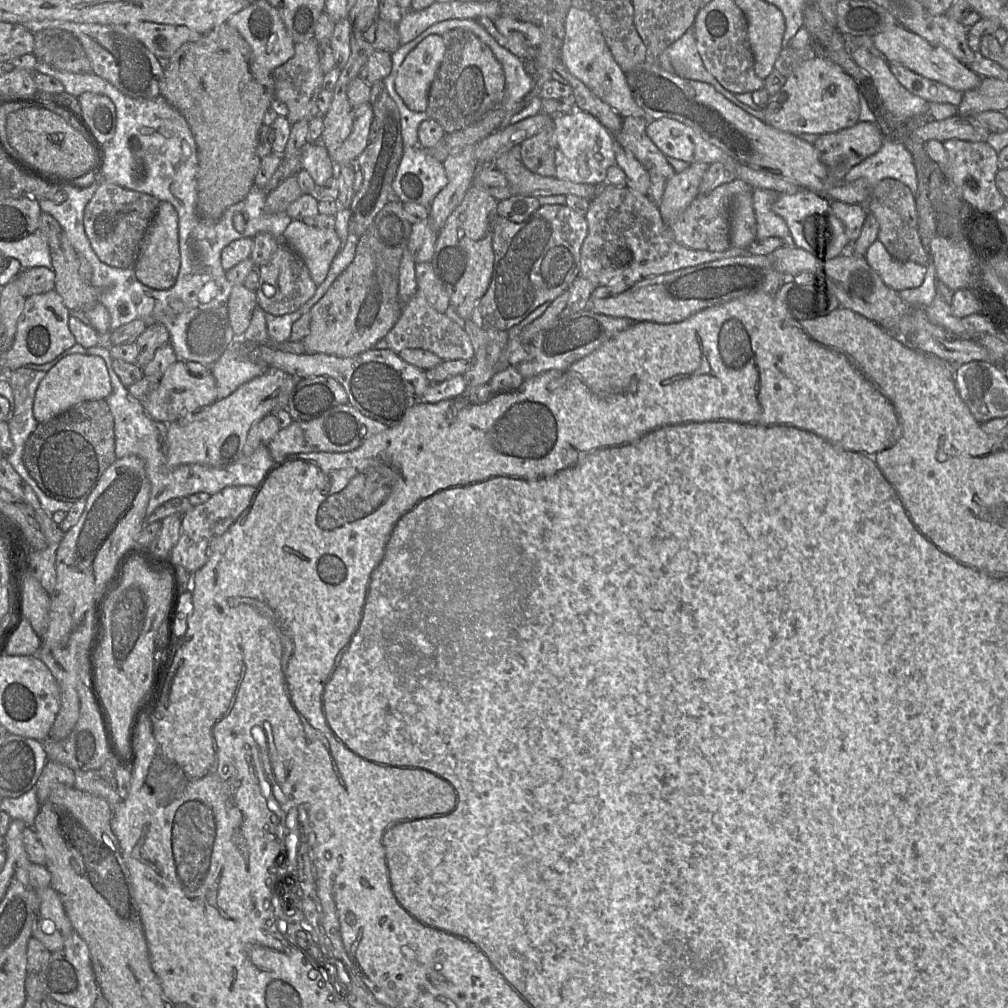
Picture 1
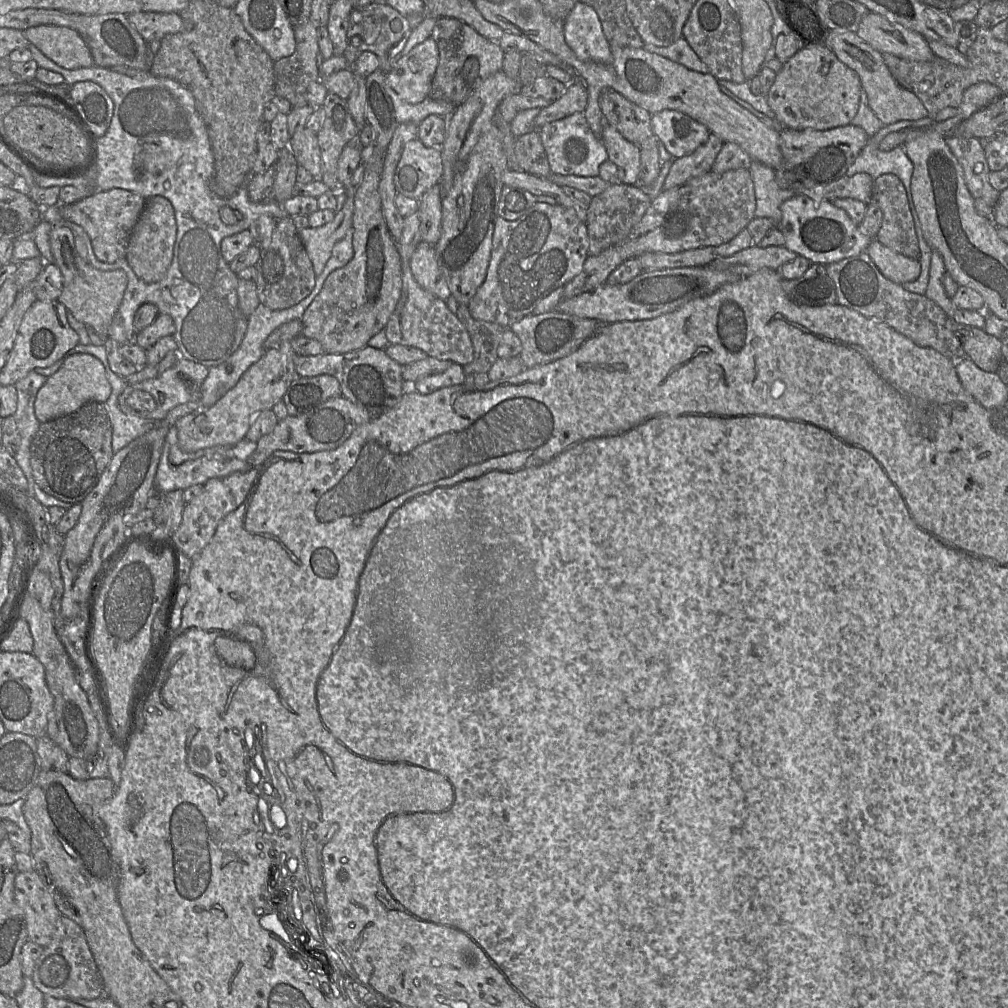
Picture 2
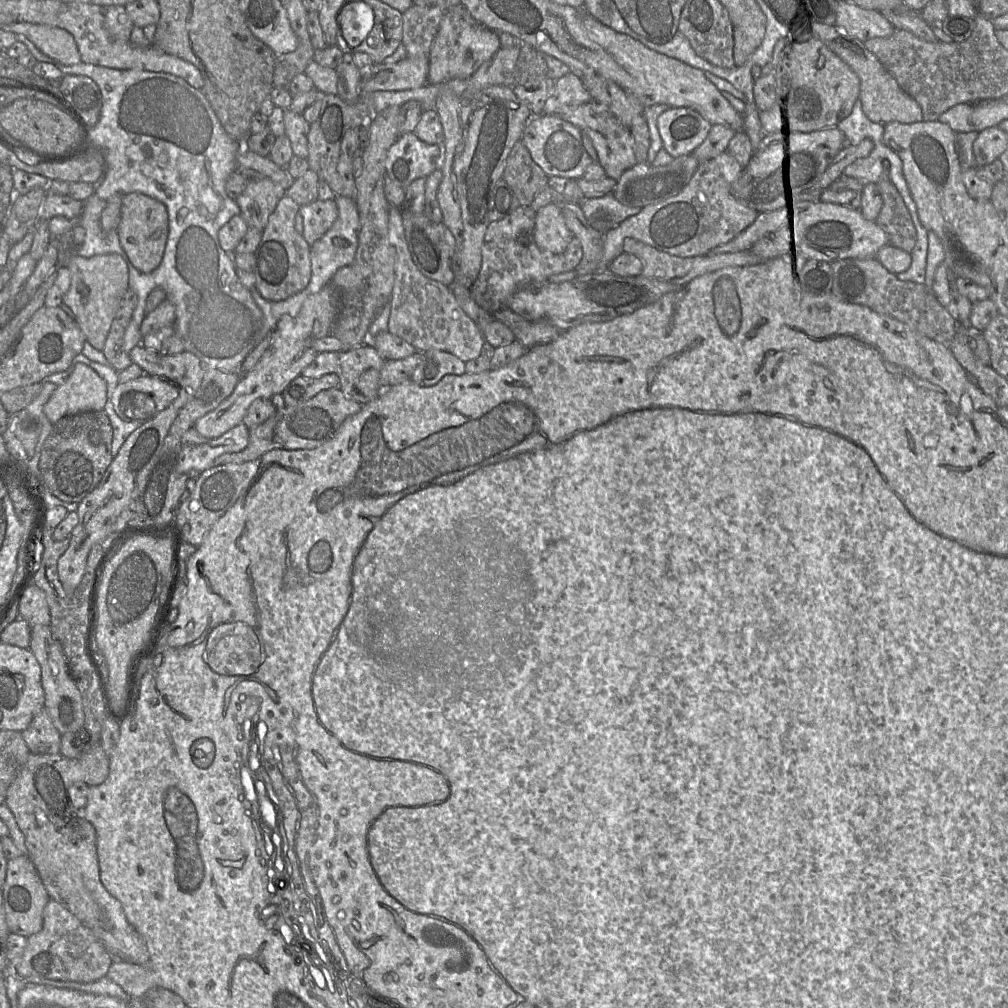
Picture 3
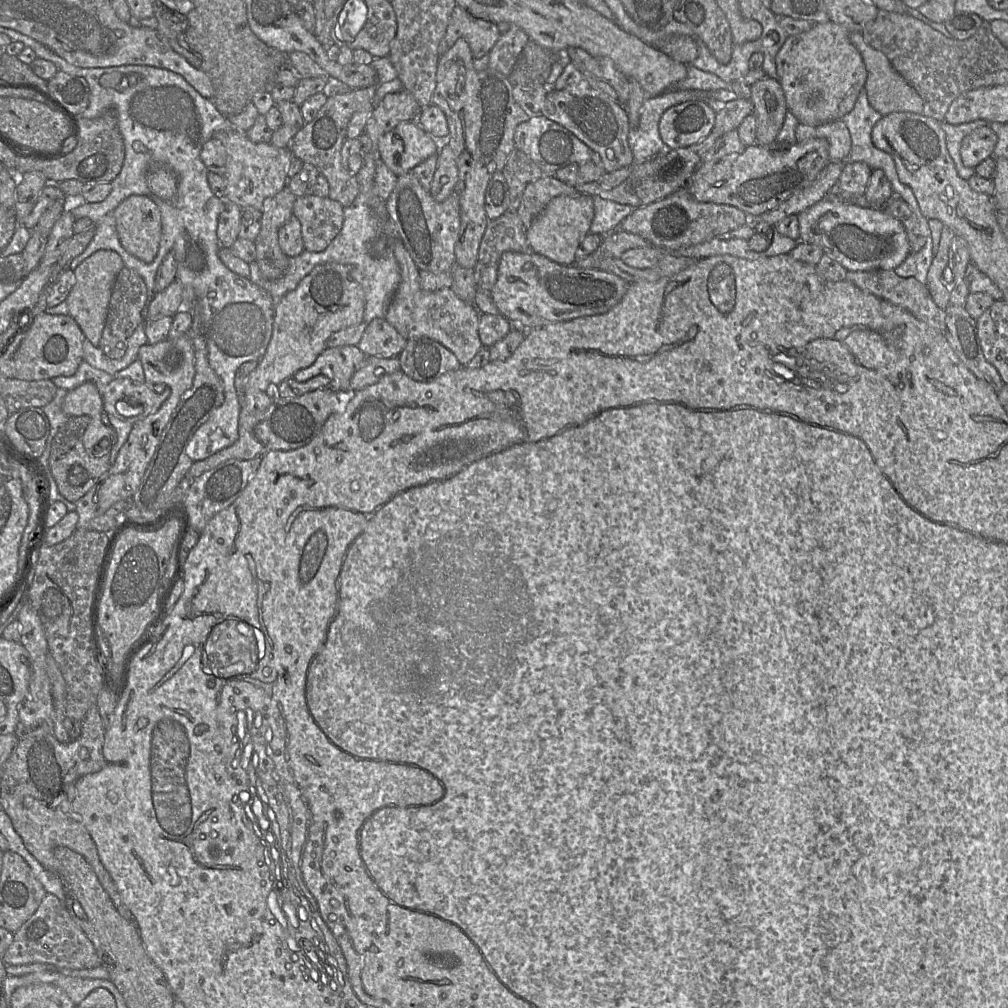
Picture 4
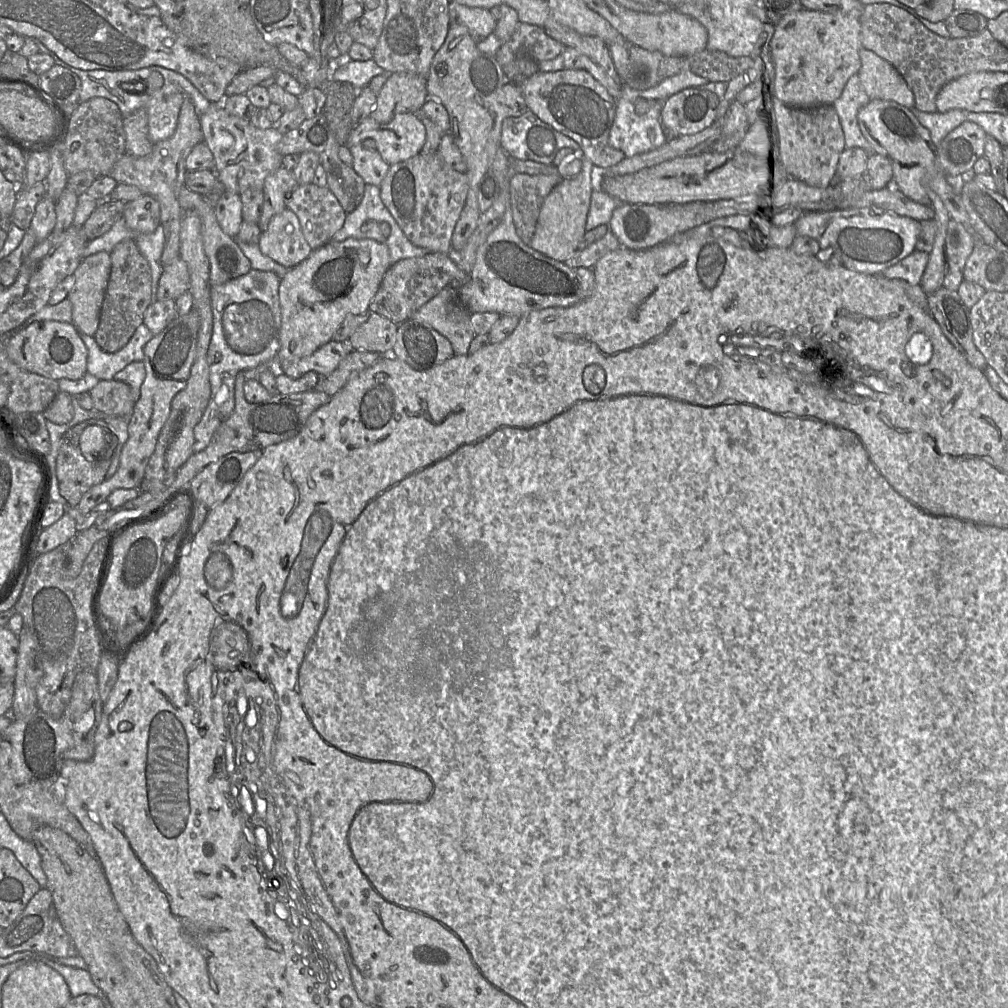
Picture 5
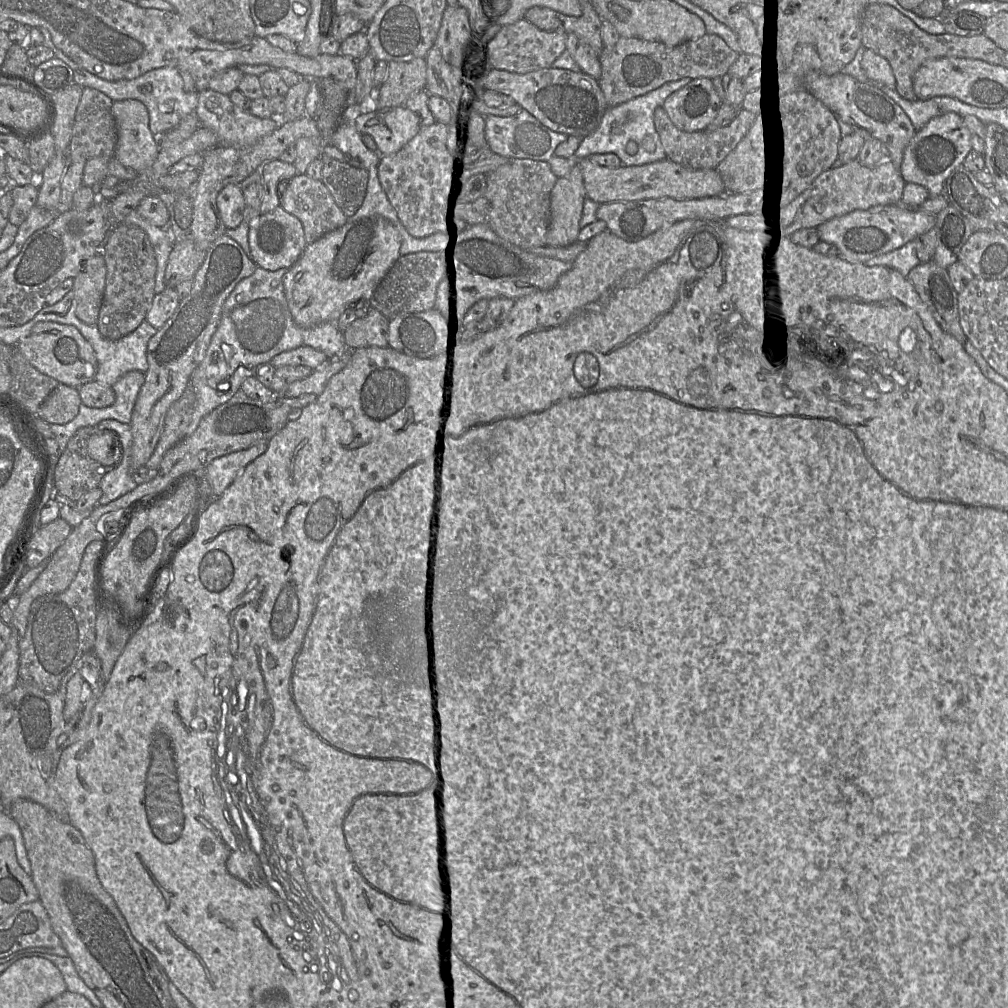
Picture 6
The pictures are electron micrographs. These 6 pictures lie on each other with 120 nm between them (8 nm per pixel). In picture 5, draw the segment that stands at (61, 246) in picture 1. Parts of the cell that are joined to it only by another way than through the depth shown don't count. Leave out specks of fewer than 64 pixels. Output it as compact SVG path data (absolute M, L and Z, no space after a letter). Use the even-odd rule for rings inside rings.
M100 251L83 258L74 272L75 283L67 298L72 303L72 320L78 331L93 336L111 272L111 256Z

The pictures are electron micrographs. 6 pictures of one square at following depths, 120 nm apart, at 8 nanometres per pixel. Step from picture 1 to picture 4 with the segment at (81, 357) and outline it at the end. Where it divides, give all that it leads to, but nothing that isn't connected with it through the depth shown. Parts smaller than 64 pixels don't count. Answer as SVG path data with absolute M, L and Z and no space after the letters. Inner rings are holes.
M87 381L68 390L62 404L62 411L69 417L89 415L101 419L104 412L103 400L96 385Z

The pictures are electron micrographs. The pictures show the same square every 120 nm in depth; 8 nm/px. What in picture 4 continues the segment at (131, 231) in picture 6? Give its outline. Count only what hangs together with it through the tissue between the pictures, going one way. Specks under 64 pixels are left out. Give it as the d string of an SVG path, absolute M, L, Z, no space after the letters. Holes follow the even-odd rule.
M124 266L118 273L109 301L105 326L99 348L111 359L120 359L126 352L128 339L138 325L143 323L142 309L147 300L147 287L143 278L133 269Z

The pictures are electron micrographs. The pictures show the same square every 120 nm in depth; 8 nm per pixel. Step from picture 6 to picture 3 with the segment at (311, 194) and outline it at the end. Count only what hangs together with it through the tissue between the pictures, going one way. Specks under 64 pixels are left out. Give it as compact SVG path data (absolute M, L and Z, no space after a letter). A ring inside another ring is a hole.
M319 200L300 206L299 213L303 219L302 235L311 246L321 239L338 217L335 200Z

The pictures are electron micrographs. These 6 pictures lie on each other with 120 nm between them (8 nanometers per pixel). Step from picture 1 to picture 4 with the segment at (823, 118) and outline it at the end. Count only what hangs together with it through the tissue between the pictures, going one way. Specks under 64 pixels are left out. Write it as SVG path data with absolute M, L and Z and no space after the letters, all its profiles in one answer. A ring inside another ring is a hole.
M831 21L818 23L808 32L788 36L776 56L778 82L788 111L800 124L818 126L848 114L863 90L867 71L863 59L850 41L851 32Z

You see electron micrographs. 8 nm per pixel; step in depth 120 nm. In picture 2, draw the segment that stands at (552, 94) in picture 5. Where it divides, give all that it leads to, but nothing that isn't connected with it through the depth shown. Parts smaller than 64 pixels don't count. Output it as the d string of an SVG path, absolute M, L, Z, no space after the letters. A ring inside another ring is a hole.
M604 124L601 140L605 145L608 160L618 167L619 182L626 185L635 185L640 172L640 148L625 139L616 128Z

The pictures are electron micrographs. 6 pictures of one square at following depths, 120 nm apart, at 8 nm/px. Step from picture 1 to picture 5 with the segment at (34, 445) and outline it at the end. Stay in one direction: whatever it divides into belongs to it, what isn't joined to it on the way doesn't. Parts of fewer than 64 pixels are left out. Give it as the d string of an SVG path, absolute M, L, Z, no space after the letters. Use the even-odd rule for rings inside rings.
M92 418L82 421L69 430L61 437L59 452L56 458L56 475L59 484L59 492L66 499L71 507L77 507L82 496L93 486L102 483L106 479L106 472L110 466L114 450L118 444L115 433L106 434L105 447L99 455L99 459L87 460L80 449L80 436L84 429L91 424L96 424L101 418Z

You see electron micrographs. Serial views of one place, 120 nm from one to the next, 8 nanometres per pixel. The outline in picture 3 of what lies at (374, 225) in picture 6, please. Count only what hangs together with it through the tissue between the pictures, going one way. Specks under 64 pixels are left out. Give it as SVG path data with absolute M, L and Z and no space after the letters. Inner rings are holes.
M328 284L319 292L309 295L303 302L300 310L296 315L283 315L277 322L271 343L257 362L252 370L240 376L233 392L223 400L214 410L208 412L199 418L194 428L206 438L218 438L225 432L243 422L248 408L256 399L271 399L275 394L281 394L286 386L301 372L312 363L318 352L313 348L312 344L315 340L323 338L331 333L334 322L339 311L339 297L336 289Z

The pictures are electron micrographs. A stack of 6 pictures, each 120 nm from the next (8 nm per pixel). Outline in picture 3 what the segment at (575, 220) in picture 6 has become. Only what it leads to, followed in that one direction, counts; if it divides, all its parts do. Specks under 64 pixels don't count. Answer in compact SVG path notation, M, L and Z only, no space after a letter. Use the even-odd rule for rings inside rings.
M555 202L537 211L534 238L539 248L559 254L566 250L572 237L564 215Z

